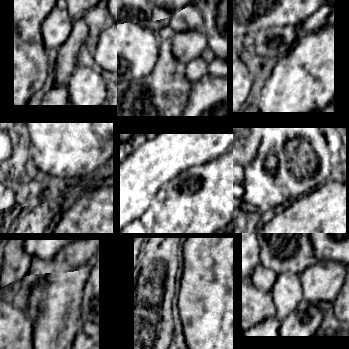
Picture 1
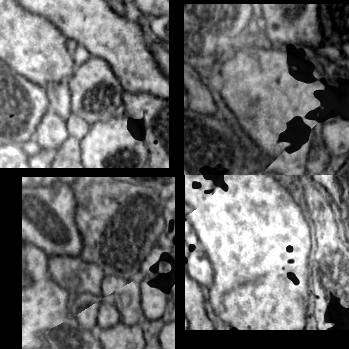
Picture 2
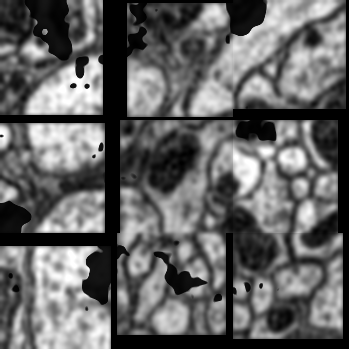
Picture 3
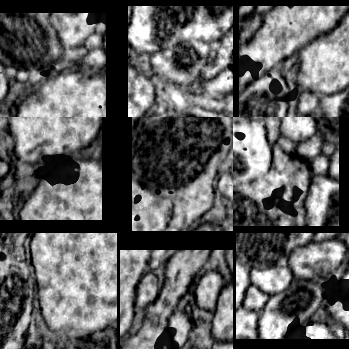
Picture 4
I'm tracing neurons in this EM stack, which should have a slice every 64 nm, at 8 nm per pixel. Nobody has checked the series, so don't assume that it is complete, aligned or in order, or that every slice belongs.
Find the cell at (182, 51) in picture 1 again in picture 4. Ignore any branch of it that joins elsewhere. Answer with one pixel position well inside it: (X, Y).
(297, 122)

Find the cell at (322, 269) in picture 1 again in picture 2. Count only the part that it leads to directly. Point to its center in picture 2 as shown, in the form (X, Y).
(72, 275)

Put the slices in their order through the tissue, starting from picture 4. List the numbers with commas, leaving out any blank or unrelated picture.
4, 2, 3, 1

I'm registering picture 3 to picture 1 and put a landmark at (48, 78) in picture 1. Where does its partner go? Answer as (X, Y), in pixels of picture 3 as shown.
(132, 311)

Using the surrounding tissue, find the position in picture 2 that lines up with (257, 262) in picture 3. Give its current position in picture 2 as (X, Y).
(120, 264)

